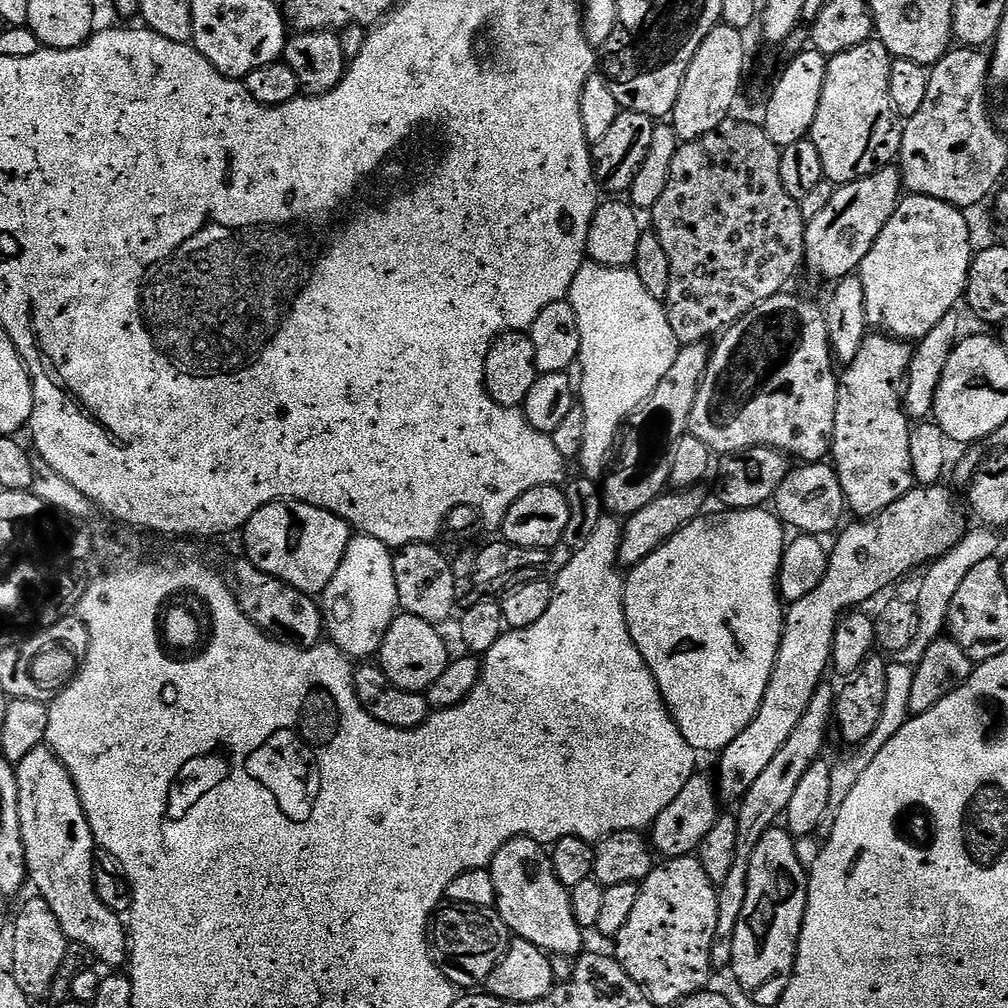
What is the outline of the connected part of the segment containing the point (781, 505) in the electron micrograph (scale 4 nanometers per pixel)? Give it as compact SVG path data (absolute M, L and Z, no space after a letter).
M808 462L796 467L789 471L782 486L778 486L774 497L776 515L789 529L796 528L792 530L800 534L824 538L827 532L835 533L841 527L840 519L846 513L844 491L835 467L828 462Z

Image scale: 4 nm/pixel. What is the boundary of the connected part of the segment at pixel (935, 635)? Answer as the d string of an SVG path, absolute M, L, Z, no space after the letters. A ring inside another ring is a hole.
M976 526L976 529L969 529L965 536L958 541L945 555L939 557L939 559L933 561L926 569L926 574L918 588L917 596L914 596L914 603L919 614L919 626L916 638L912 641L908 647L902 651L898 651L894 654L895 663L900 665L910 665L913 668L920 664L922 656L926 650L929 649L936 640L938 640L947 627L947 620L949 616L950 603L953 602L955 591L958 590L962 581L975 566L979 563L993 559L998 553L997 550L1000 546L1000 540L998 538L999 533L995 529L991 529L987 526Z

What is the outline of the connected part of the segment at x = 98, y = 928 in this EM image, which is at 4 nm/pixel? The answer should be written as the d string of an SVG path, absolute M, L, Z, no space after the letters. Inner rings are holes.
M41 746L30 750L15 769L20 779L20 821L31 887L36 887L54 910L54 918L58 918L72 944L88 948L108 970L123 969L130 960L130 932L125 921L120 921L121 913L110 911L96 893L94 862L98 845L68 767L51 748Z

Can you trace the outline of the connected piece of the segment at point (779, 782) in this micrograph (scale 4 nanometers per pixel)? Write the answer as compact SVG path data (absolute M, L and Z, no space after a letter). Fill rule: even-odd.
M822 682L818 690L814 690L814 698L810 698L810 706L806 706L806 714L802 714L798 726L794 726L794 734L778 750L774 762L766 768L765 773L750 786L743 800L739 801L740 812L735 813L738 822L738 850L734 858L734 866L730 866L730 874L726 882L718 885L716 897L718 898L718 930L712 943L713 969L727 969L732 962L734 950L734 930L738 926L738 918L742 914L742 906L746 906L746 890L748 889L748 858L754 854L754 846L772 827L785 815L790 798L794 790L802 781L802 776L810 770L813 763L821 759L820 751L828 740L828 727L831 729L836 714L836 698L838 692L831 688L828 682ZM778 819L778 820L776 820Z

